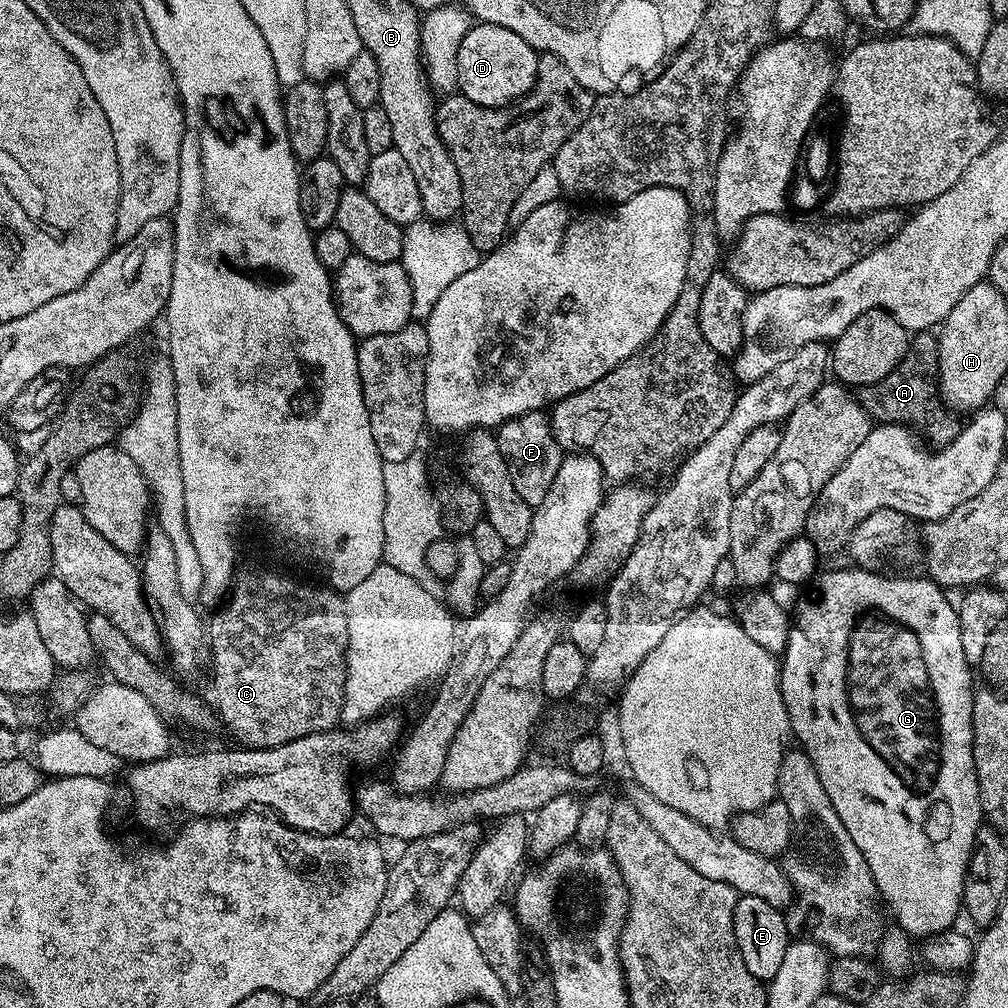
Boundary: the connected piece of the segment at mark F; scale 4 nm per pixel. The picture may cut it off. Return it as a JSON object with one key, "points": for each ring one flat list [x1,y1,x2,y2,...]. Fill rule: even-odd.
{"points":[[543,411,527,412,513,420,506,420,495,433,502,458,510,470,510,478,514,482,514,490,522,498,522,502,533,506,546,498,546,490,550,490,550,482,554,482,554,474,558,474,558,466,562,459,562,450,552,434,552,421]]}

